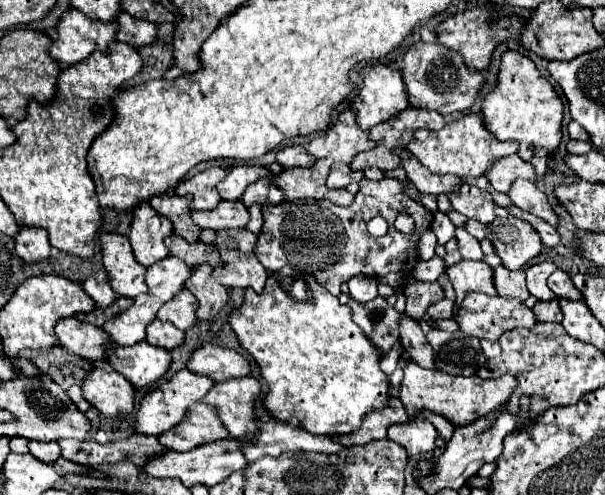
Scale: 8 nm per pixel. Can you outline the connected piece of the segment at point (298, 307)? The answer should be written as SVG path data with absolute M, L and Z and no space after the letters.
M273 272L261 294L245 290L245 302L229 316L229 324L241 346L257 360L261 374L269 384L265 406L281 422L295 424L297 418L297 424L311 434L351 434L361 428L361 422L369 412L383 410L391 400L389 376L379 368L383 352L373 346L353 322L349 306L339 304L313 274Z

